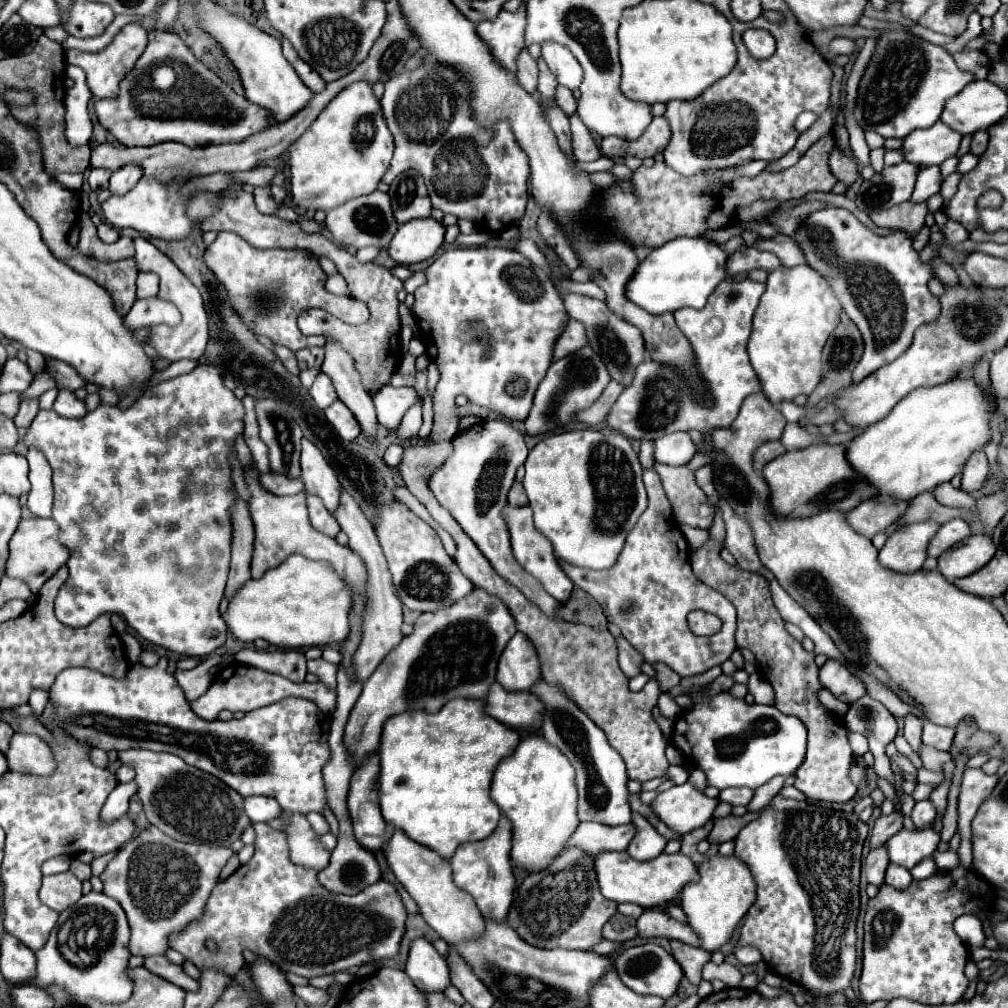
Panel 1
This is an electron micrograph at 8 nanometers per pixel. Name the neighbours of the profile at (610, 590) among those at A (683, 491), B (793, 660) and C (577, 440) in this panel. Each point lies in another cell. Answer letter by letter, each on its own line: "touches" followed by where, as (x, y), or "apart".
A: touches (666, 495)
B: touches (720, 594)
C: touches (625, 538)

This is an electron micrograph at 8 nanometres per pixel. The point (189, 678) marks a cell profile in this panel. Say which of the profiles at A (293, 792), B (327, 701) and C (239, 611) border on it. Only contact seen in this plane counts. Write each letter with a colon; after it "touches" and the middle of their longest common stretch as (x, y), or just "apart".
A: touches (181, 688)
B: touches (205, 692)
C: apart

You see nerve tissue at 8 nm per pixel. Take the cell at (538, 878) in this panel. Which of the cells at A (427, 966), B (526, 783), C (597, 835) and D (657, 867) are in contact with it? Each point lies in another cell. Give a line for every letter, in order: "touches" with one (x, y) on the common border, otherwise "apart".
A: apart
B: touches (547, 864)
C: touches (578, 850)
D: touches (598, 883)

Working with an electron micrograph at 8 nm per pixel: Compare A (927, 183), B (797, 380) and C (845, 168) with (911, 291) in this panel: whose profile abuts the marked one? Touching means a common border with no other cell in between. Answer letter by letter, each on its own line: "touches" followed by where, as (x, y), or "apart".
A: apart
B: touches (827, 283)
C: apart

